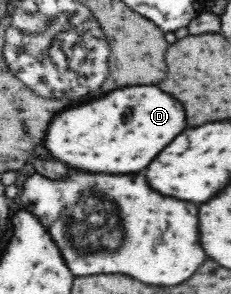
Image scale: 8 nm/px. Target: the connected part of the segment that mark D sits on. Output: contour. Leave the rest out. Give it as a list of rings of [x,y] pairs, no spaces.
[[[135,85],[135,87],[115,89],[107,93],[105,97],[59,111],[51,119],[51,125],[49,125],[49,131],[45,133],[43,143],[45,143],[45,149],[53,151],[55,159],[61,159],[75,169],[83,169],[91,173],[125,175],[125,173],[137,173],[145,169],[153,161],[153,157],[157,157],[183,129],[185,129],[185,111],[181,103],[177,103],[177,99],[163,93],[159,87]]]

